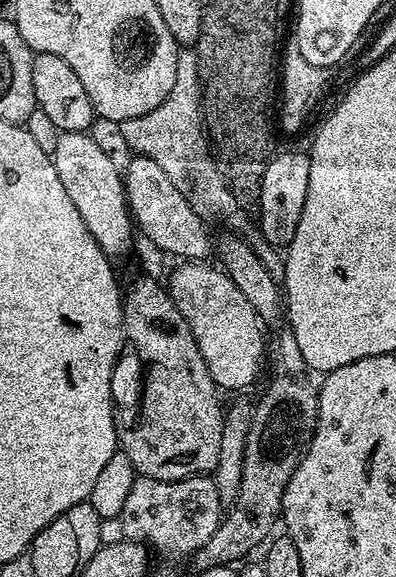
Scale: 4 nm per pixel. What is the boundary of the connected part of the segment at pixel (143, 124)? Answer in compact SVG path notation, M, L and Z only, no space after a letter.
M184 49L179 53L177 74L174 75L173 90L166 99L146 115L119 122L120 137L133 150L133 154L153 159L158 167L169 177L182 197L186 199L194 215L207 220L210 215L218 217L229 232L240 236L255 251L255 255L269 272L270 279L283 284L285 279L285 256L281 250L266 242L259 224L245 210L247 209L238 196L232 192L227 179L221 173L218 162L212 154L203 128L203 107L198 103L199 91L196 91L196 71L194 56Z

